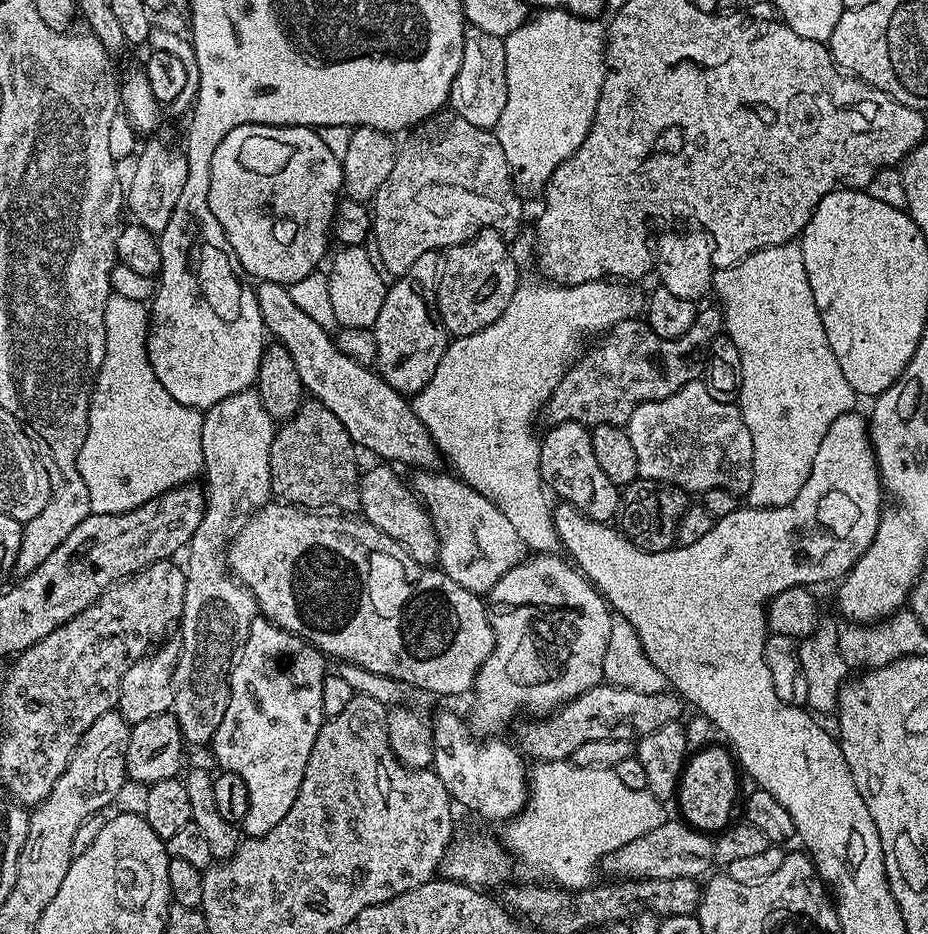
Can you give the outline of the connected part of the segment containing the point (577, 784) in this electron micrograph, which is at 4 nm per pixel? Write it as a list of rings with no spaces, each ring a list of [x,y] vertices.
[[[571,759],[540,762],[535,767],[530,772],[528,802],[518,815],[507,821],[505,828],[508,829],[502,835],[502,840],[513,853],[516,851],[518,855],[524,856],[526,863],[545,872],[552,879],[549,881],[565,890],[589,887],[594,880],[592,875],[596,868],[598,872],[603,857],[664,824],[666,813],[662,801],[652,792],[630,790],[630,786],[621,782],[616,771],[611,768],[578,766]]]

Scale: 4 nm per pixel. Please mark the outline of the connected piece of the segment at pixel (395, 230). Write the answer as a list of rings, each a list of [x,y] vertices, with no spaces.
[[[441,110],[416,125],[404,138],[396,153],[394,170],[390,170],[386,182],[376,191],[370,208],[374,244],[376,240],[374,252],[389,277],[395,278],[410,270],[422,254],[453,248],[455,244],[471,240],[483,228],[492,228],[505,238],[521,231],[521,197],[512,183],[512,171],[495,131],[471,125],[451,110]]]

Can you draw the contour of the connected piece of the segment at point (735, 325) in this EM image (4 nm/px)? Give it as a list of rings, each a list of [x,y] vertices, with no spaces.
[[[799,243],[779,244],[758,250],[742,262],[734,266],[715,269],[712,273],[712,292],[717,296],[722,309],[722,328],[738,346],[738,354],[742,358],[742,382],[740,383],[740,399],[738,407],[746,422],[746,430],[750,430],[750,442],[754,450],[752,459],[752,485],[746,494],[746,500],[754,508],[781,508],[790,503],[802,490],[806,478],[810,478],[810,470],[814,457],[818,455],[818,446],[822,446],[822,438],[826,438],[826,430],[834,426],[834,418],[853,411],[857,407],[858,393],[846,382],[846,374],[842,374],[842,366],[838,366],[838,358],[834,358],[834,350],[830,350],[830,342],[826,342],[826,330],[822,326],[822,318],[818,314],[818,306],[814,306],[814,294],[810,290],[810,278],[806,278],[806,262],[802,258]]]

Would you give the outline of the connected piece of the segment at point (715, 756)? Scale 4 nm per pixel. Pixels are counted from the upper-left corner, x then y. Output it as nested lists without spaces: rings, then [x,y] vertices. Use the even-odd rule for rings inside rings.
[[[727,747],[704,748],[689,755],[684,772],[680,775],[678,801],[684,823],[692,825],[698,832],[719,834],[729,827],[733,819],[732,807],[736,804],[736,772],[738,764]]]

